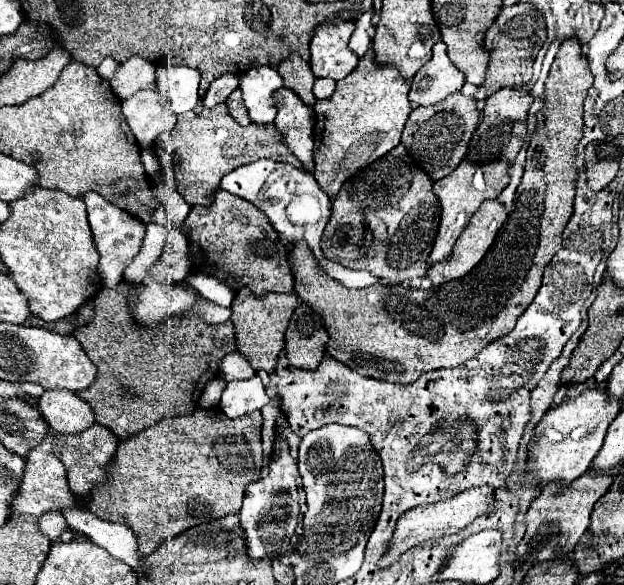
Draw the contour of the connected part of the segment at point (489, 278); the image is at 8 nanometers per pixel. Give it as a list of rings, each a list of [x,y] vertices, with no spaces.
[[[575,39],[567,41],[561,45],[557,57],[555,57],[555,63],[551,65],[551,75],[545,83],[545,103],[547,107],[543,109],[543,115],[539,115],[539,127],[535,131],[535,135],[531,135],[531,147],[527,149],[527,165],[525,165],[525,175],[517,187],[517,193],[515,193],[515,203],[513,203],[513,211],[509,213],[509,219],[505,221],[505,225],[501,227],[495,243],[487,255],[483,257],[483,263],[479,263],[471,273],[467,273],[465,277],[461,279],[455,279],[455,281],[447,281],[447,283],[441,283],[439,287],[431,287],[427,291],[423,289],[411,289],[411,287],[401,287],[401,285],[383,285],[383,283],[377,283],[371,285],[371,287],[365,287],[365,289],[347,289],[343,287],[339,281],[331,279],[329,275],[323,275],[323,271],[319,269],[319,265],[315,263],[315,259],[311,259],[311,251],[307,251],[307,245],[305,243],[299,243],[299,247],[293,247],[293,251],[289,253],[289,259],[291,259],[291,271],[293,271],[293,277],[295,277],[295,293],[305,301],[305,303],[311,303],[313,311],[319,313],[323,317],[323,323],[329,331],[329,343],[327,343],[327,353],[345,363],[347,367],[351,367],[353,371],[357,371],[359,375],[365,375],[365,377],[373,377],[373,379],[383,379],[383,381],[391,381],[391,383],[413,383],[417,381],[423,373],[427,371],[435,371],[435,369],[443,369],[443,367],[457,367],[461,363],[465,363],[467,359],[475,357],[479,351],[483,351],[491,341],[499,339],[499,337],[505,337],[507,333],[513,331],[519,315],[531,305],[531,301],[535,299],[539,287],[541,287],[541,277],[543,277],[543,269],[547,265],[547,257],[553,257],[559,247],[561,247],[561,237],[563,237],[563,229],[565,225],[569,223],[571,215],[573,215],[573,201],[575,201],[575,189],[577,189],[577,165],[575,165],[575,157],[577,157],[577,143],[581,141],[583,137],[583,101],[587,97],[587,91],[593,83],[593,75],[587,67],[587,59],[581,57],[581,47],[579,43],[575,43]]]

